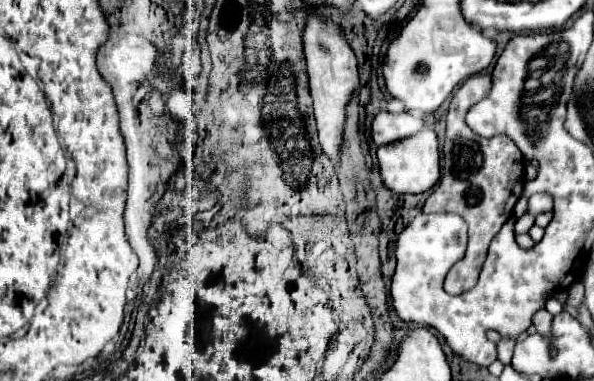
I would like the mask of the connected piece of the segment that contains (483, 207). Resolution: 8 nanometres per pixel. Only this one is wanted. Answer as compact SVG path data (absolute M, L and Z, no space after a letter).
M479 74L463 82L453 94L447 114L447 134L445 134L443 160L441 160L443 176L423 206L423 212L427 214L455 212L461 218L465 218L469 224L469 246L465 258L459 260L445 278L447 294L463 294L477 284L479 272L487 258L487 248L495 238L495 234L511 218L513 206L521 198L525 184L525 162L515 142L507 136L481 138L475 132L471 132L471 128L465 124L467 110L475 102L483 100L489 90L491 90L489 74Z

